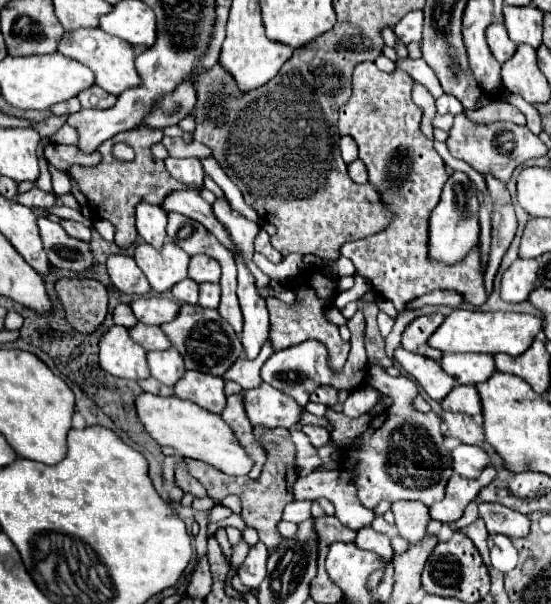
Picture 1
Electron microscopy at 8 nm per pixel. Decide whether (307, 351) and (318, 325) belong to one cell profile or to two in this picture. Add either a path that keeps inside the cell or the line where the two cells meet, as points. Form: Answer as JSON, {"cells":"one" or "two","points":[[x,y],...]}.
{"cells":"two","points":[[275,351],[288,349],[308,340],[319,340],[328,349],[329,365],[335,371],[340,371],[346,363],[351,348],[349,342]]}

